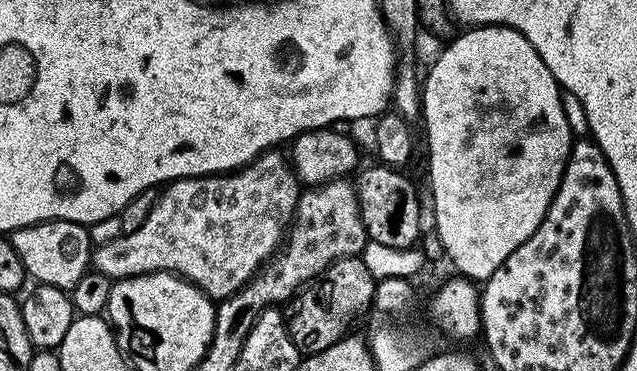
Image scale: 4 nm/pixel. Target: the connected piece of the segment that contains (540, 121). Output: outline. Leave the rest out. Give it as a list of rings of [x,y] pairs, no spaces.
[[[484,25],[473,27],[462,32],[464,35],[456,34],[454,38],[446,44],[448,46],[435,59],[435,64],[427,71],[427,77],[421,83],[422,90],[422,118],[421,126],[427,130],[427,167],[431,179],[431,193],[433,195],[433,205],[435,207],[435,227],[439,230],[439,243],[447,250],[447,255],[451,258],[451,263],[456,267],[460,276],[472,281],[485,281],[491,274],[500,267],[541,225],[549,205],[559,188],[559,182],[563,179],[563,171],[567,167],[567,160],[571,158],[571,144],[573,136],[569,129],[569,121],[565,121],[565,109],[563,105],[562,88],[549,73],[549,65],[541,61],[537,49],[523,34],[511,27],[502,25]]]

